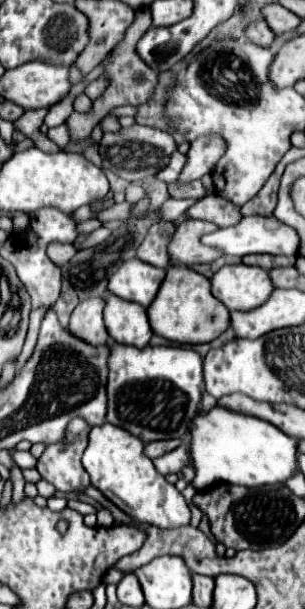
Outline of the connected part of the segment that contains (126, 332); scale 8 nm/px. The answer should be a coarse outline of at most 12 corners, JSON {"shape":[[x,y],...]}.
{"shape":[[105,301],[109,335],[143,349],[153,337],[145,307]]}

